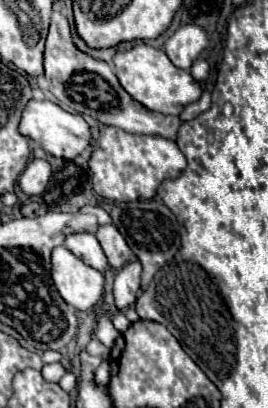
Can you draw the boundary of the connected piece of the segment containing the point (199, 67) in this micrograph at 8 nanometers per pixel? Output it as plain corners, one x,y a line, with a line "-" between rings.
198,58
198,60
194,62
194,66
190,68
190,74
192,74
198,82
204,82
204,80
208,78
208,62
202,60
202,58

